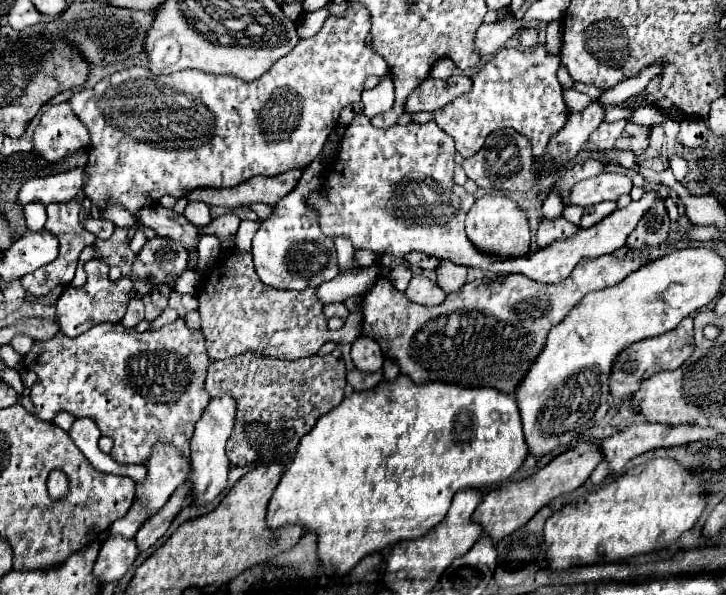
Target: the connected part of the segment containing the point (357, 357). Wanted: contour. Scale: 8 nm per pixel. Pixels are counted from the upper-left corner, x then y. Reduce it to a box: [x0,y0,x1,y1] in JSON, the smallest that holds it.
[352,337,384,373]

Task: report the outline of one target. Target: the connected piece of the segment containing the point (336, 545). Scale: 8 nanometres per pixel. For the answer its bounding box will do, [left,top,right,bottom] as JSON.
[266,375,528,577]

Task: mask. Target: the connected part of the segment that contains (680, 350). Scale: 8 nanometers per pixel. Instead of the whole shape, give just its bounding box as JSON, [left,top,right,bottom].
[610,317,694,397]

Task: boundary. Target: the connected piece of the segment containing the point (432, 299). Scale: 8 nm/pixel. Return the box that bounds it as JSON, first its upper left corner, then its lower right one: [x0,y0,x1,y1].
[406,275,446,307]

